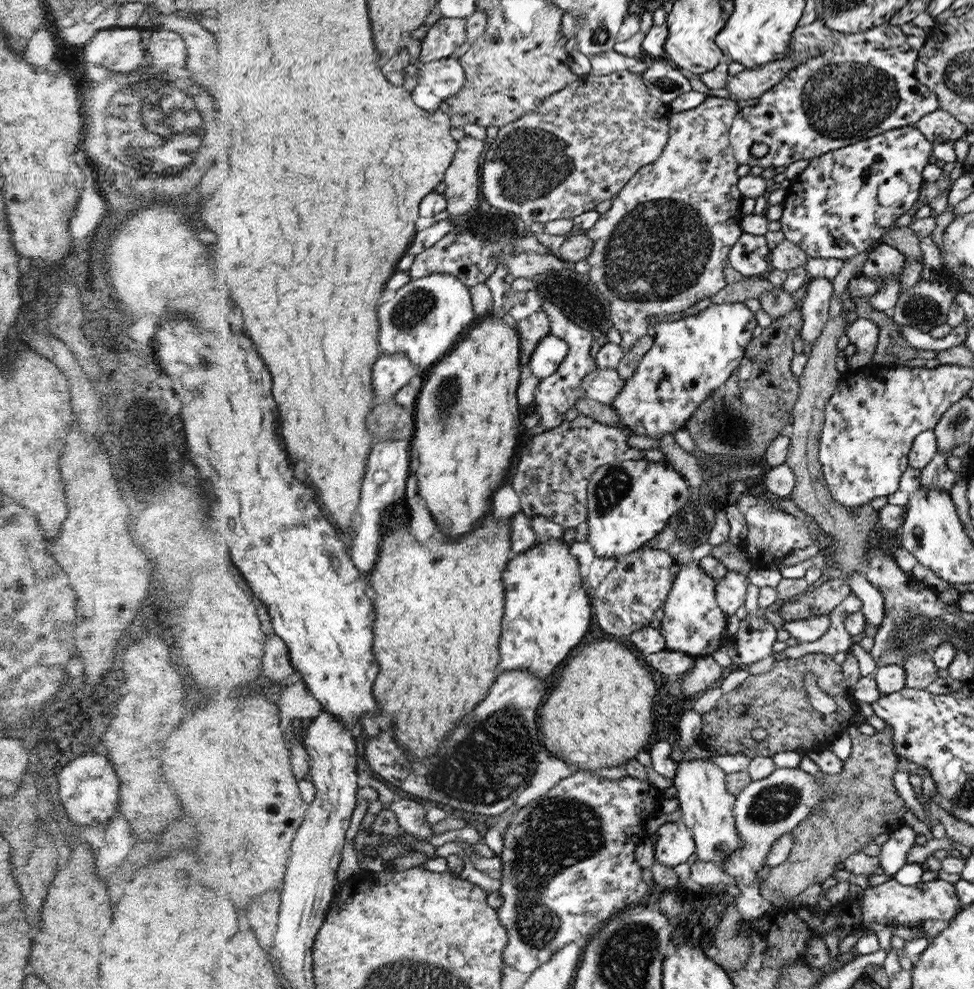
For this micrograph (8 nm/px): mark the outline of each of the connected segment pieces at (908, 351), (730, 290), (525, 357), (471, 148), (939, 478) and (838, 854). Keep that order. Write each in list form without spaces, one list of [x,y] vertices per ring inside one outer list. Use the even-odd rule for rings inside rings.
[[[858,297],[855,304],[859,318],[876,322],[880,329],[876,351],[874,351],[874,364],[896,367],[896,364],[905,364],[908,360],[918,356],[918,348],[912,348],[904,340],[897,324],[887,312],[870,308],[868,297]]]
[[[744,278],[742,281],[730,284],[726,289],[709,298],[716,304],[744,303],[746,300],[750,300],[750,298],[758,299],[762,296],[762,293],[769,293],[773,290],[776,290],[776,287],[768,280]]]
[[[546,311],[534,312],[528,318],[522,318],[516,322],[518,337],[521,342],[521,362],[529,373],[528,364],[537,350],[538,344],[546,334],[550,334],[550,315]]]
[[[466,134],[466,139],[459,144],[461,150],[456,154],[457,158],[450,166],[445,180],[448,211],[453,216],[470,214],[484,201],[480,193],[480,160],[486,152],[487,142]]]
[[[936,453],[921,472],[921,487],[924,490],[943,490],[950,492],[951,488],[957,482],[958,474],[948,468],[946,458],[949,454]]]
[[[852,724],[846,728],[851,738],[852,754],[843,761],[844,771],[838,776],[826,776],[826,782],[834,786],[834,798],[826,806],[814,810],[809,818],[800,822],[791,830],[794,846],[788,858],[771,867],[766,879],[760,883],[762,898],[771,902],[772,908],[787,908],[792,898],[804,892],[808,886],[823,883],[833,876],[837,864],[843,863],[849,856],[875,840],[879,834],[888,832],[888,828],[904,823],[904,800],[894,794],[892,776],[898,770],[898,758],[892,745],[892,730],[886,724],[884,730],[875,735],[864,734],[860,726]]]

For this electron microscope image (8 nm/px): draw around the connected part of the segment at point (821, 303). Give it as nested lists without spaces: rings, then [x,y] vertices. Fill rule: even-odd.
[[[814,277],[805,287],[805,292],[806,296],[800,301],[804,315],[800,337],[804,344],[810,342],[814,346],[829,319],[828,306],[833,295],[833,282],[828,278]]]

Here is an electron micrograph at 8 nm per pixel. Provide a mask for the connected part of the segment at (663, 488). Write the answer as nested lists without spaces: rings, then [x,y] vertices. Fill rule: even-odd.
[[[642,458],[602,465],[593,473],[588,487],[588,542],[594,555],[618,558],[645,548],[668,525],[669,519],[688,504],[689,486],[670,462]]]

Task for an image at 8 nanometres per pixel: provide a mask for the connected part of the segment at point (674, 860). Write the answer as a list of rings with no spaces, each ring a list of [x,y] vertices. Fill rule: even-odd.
[[[670,821],[655,833],[654,860],[673,868],[682,862],[691,862],[696,852],[696,843],[684,821]]]

